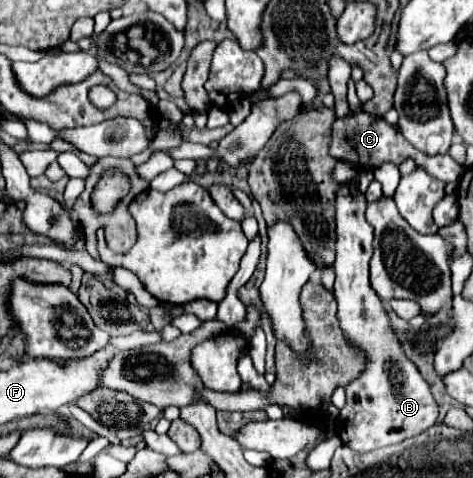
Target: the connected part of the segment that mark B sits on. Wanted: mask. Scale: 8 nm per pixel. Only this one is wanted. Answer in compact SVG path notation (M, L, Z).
M350 181L350 183L340 185L340 189L336 193L336 237L338 239L336 239L336 261L334 261L334 271L336 271L334 295L338 301L338 321L340 321L344 335L352 343L366 349L370 363L368 363L366 371L346 387L346 405L338 415L336 431L342 439L342 443L358 453L400 443L408 437L422 433L424 429L432 427L434 423L438 423L438 405L430 393L430 387L424 381L424 377L418 373L416 365L406 357L406 353L394 333L394 327L390 323L390 317L382 305L382 299L374 293L374 289L368 281L368 261L372 257L372 227L366 223L364 211L366 211L366 197L364 197L364 193L358 191L356 183Z

